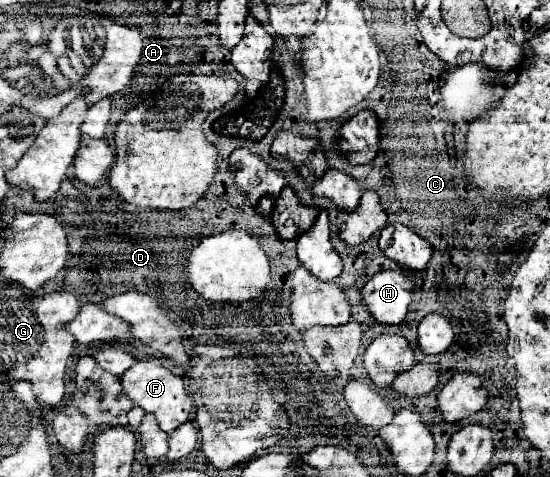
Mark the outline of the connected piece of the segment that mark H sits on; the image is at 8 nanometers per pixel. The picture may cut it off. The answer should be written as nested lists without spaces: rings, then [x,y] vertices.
[[[399,266],[395,270],[377,272],[361,290],[361,302],[367,306],[377,324],[401,324],[407,306],[415,294],[415,274],[407,274]]]

